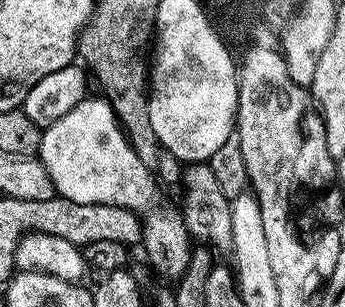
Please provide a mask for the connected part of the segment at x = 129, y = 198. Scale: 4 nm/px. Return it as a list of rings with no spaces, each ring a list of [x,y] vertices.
[[[104,97],[82,99],[67,117],[61,117],[41,132],[39,160],[58,196],[70,203],[106,203],[144,213],[157,199],[154,172],[129,146],[117,122],[117,114]]]

